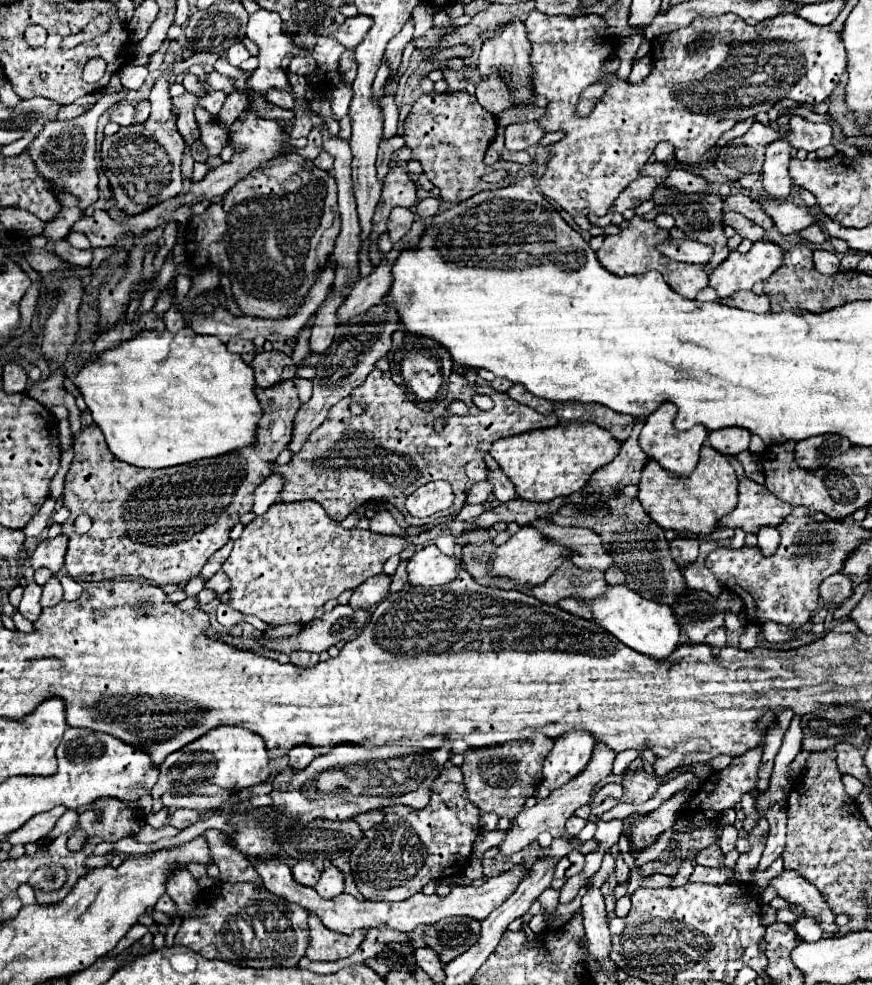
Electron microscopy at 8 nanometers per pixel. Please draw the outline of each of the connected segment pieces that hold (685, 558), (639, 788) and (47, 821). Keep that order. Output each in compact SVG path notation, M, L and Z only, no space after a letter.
M674 539L670 541L672 559L678 565L686 565L698 557L698 539Z
M638 771L636 775L626 775L624 777L624 795L622 795L622 799L620 801L624 801L624 803L644 803L644 801L648 801L654 793L656 793L656 789L658 789L658 781L656 781L656 777L654 775L650 775L650 773L646 773L646 771Z
M58 805L58 807L54 807L50 813L40 813L35 815L24 824L22 829L18 829L18 833L12 833L6 841L8 841L10 845L26 845L26 843L36 843L38 839L46 837L46 835L54 829L56 821L64 815L64 811L66 811L66 807Z

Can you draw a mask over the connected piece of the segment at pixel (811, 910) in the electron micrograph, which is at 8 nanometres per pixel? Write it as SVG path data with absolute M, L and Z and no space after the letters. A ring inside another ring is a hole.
M784 869L780 875L770 879L770 885L778 891L782 899L786 899L788 903L802 905L806 909L806 915L818 919L822 925L824 937L830 937L836 933L838 927L834 925L834 913L822 899L820 891L812 883L808 883L798 871L794 873L794 869Z

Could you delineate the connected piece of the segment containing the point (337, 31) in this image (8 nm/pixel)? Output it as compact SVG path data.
M356 15L356 17L350 17L346 19L342 25L336 25L332 23L330 27L324 27L324 29L318 29L318 33L332 33L344 47L348 49L354 49L364 37L366 33L370 31L374 19L372 17L366 17L366 15Z

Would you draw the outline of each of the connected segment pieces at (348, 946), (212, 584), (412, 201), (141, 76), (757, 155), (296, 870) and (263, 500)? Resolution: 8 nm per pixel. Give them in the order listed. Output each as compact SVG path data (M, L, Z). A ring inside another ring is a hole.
M316 915L308 917L308 925L310 925L310 945L306 949L306 957L310 961L338 961L342 957L350 957L364 941L362 933L342 935L326 929Z
M218 571L218 573L214 573L214 575L206 581L206 587L212 589L212 591L216 591L218 595L222 595L222 593L228 591L228 587L230 587L230 579L226 577L224 571Z
M390 167L388 175L384 177L384 187L380 201L376 205L376 213L372 219L372 245L370 245L370 261L372 265L378 265L382 261L382 253L376 247L376 239L380 233L386 231L386 219L390 215L390 209L400 205L400 207L412 207L416 205L416 187L410 181L408 173L402 167Z
M124 65L118 71L118 77L120 77L120 81L122 81L122 85L126 89L138 89L144 83L146 75L148 75L148 69L142 67L142 65L134 65L134 67L132 65Z
M756 121L746 135L736 137L732 145L726 145L720 151L714 165L730 181L738 181L742 175L748 175L752 171L760 173L764 163L764 149L778 137L778 131Z
M302 859L302 861L298 861L298 863L292 867L292 875L294 875L294 879L296 879L298 883L308 885L308 887L314 887L316 881L318 881L318 877L320 877L320 871L312 865L312 861Z
M270 475L270 477L268 477L268 479L254 491L252 513L254 513L256 517L264 515L264 513L268 511L268 507L270 507L272 503L278 501L278 491L282 489L282 485L284 485L282 477L278 477L278 475Z

